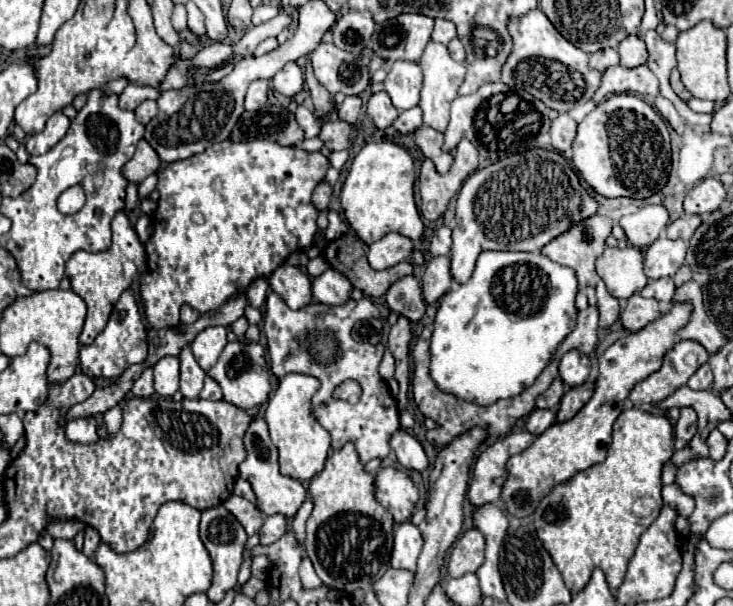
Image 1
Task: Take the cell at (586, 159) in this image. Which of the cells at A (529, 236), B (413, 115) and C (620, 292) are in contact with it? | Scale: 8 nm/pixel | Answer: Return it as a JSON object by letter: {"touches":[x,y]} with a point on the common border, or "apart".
{"A":{"touches":[575,170]},"B":"apart","C":"apart"}

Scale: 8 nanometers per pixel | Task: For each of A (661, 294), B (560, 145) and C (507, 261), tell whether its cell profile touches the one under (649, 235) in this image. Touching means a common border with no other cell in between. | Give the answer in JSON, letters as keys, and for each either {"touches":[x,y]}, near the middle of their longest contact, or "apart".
{"A":"apart","B":"apart","C":"apart"}

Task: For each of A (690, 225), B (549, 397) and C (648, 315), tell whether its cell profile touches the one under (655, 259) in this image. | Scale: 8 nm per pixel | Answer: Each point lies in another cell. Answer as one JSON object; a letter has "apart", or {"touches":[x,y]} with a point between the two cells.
{"A":{"touches":[675,238]},"B":"apart","C":"apart"}

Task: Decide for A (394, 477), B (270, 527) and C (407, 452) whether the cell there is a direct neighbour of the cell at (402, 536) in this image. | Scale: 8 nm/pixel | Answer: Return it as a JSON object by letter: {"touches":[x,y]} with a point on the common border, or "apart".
{"A":{"touches":[402,522]},"B":"apart","C":"apart"}

